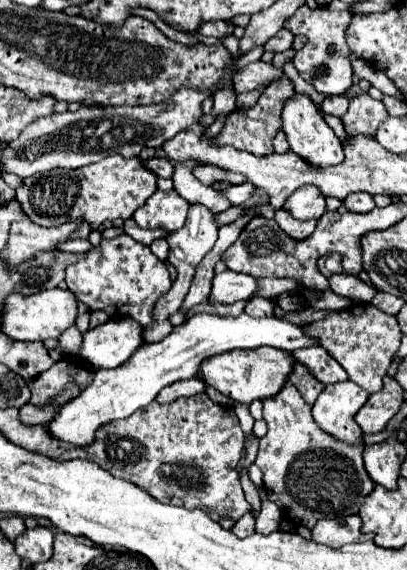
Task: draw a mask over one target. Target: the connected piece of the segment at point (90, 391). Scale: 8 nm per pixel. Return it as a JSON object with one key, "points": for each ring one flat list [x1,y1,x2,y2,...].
{"points":[[197,313,189,317,185,323,173,327,173,331,157,343,145,343,133,357,117,367,117,369,99,369,95,373,93,383,75,399,63,405,59,415,49,423,49,431,53,437,67,441,71,445,85,447,95,439,95,431,109,421,125,419,137,409,151,403,161,389,175,381,197,377,201,371,203,361,209,357,235,351,235,349,255,349,261,345,297,351,301,347,317,345,317,339,305,333,303,325,295,325,283,317,265,317,255,319,247,313,239,317,221,317,215,313]]}

